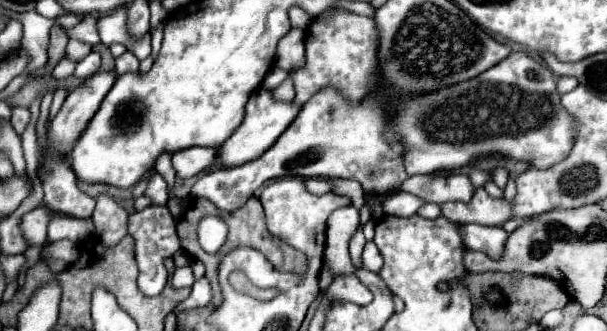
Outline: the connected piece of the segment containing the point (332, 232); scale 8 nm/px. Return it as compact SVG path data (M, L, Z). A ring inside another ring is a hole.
M352 205L335 210L327 220L324 258L334 276L352 272L348 246L356 229L357 210Z

